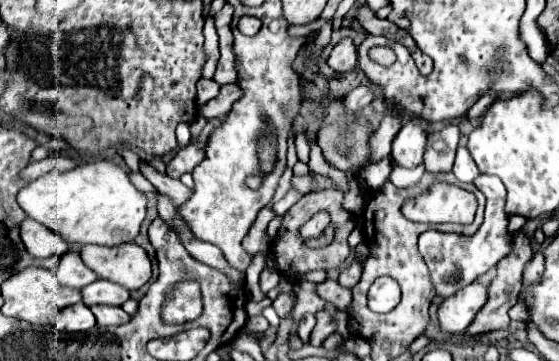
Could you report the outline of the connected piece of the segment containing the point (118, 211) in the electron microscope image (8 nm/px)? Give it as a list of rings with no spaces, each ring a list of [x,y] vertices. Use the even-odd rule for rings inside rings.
[[[108,160],[80,164],[68,172],[52,170],[26,184],[18,192],[18,204],[26,216],[32,218],[20,224],[20,238],[26,250],[36,258],[62,256],[68,246],[120,246],[132,242],[146,218],[146,196],[132,186],[124,168]],[[54,232],[64,236],[68,244]]]

